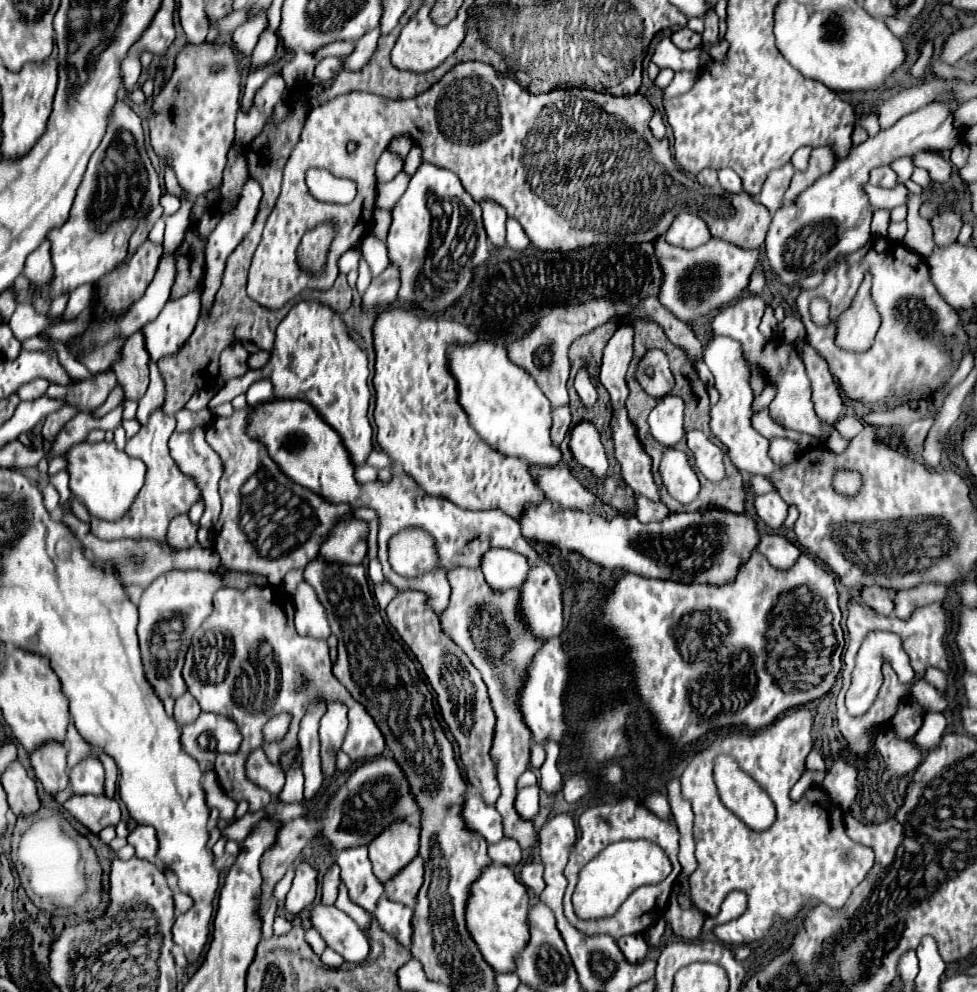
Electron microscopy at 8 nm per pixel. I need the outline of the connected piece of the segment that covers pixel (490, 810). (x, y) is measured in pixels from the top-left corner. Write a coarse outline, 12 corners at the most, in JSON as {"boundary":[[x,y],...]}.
{"boundary":[[479,793],[465,795],[461,817],[487,843],[503,839],[501,815]]}

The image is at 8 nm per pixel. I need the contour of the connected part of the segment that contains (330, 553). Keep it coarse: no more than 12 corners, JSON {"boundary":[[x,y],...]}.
{"boundary":[[351,519],[321,545],[325,563],[359,565],[367,523]]}

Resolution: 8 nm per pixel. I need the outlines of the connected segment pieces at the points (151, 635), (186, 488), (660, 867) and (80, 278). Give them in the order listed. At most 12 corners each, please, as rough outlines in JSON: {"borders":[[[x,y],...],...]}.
{"borders":[[[245,571],[159,575],[139,601],[139,645],[161,699],[181,677],[195,631],[221,587]],[[155,409],[125,453],[147,465],[119,521],[91,519],[99,539],[163,541],[201,493],[167,441],[175,417]],[[645,839],[611,843],[581,871],[577,917],[611,917],[671,863]],[[113,109],[69,219],[53,279],[17,277],[17,303],[97,283],[159,205],[141,119]]]}

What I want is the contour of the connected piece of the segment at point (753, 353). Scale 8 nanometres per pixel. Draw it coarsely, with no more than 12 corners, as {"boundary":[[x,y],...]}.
{"boundary":[[743,295],[713,317],[711,331],[741,343],[777,387],[771,417],[823,437],[805,365],[791,345],[759,333],[765,301]]}

